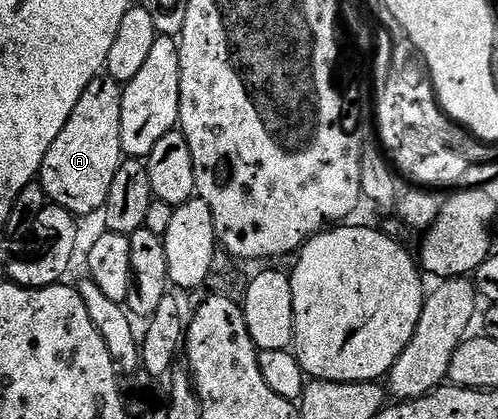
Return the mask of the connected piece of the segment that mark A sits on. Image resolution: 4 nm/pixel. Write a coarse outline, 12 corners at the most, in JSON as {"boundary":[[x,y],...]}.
{"boundary":[[100,75],[53,139],[38,183],[83,219],[125,160],[120,82]]}

